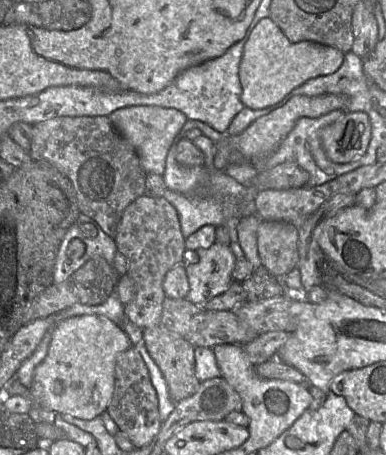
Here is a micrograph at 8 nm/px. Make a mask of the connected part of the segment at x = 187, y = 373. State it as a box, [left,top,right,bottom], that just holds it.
[143,324,201,403]

